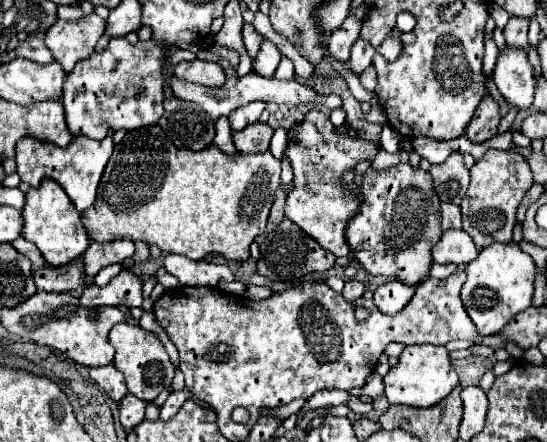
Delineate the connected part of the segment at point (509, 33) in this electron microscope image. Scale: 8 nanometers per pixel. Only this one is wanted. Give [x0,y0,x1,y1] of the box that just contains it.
[503,17,529,49]

